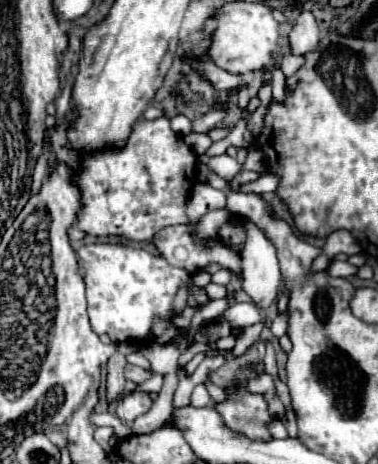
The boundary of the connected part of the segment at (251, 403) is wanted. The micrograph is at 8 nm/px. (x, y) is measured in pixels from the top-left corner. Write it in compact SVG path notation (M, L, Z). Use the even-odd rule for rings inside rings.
M238 388L236 398L228 396L226 402L214 406L226 424L236 432L242 432L256 440L270 440L270 432L266 422L270 420L266 400L260 394L250 394Z

